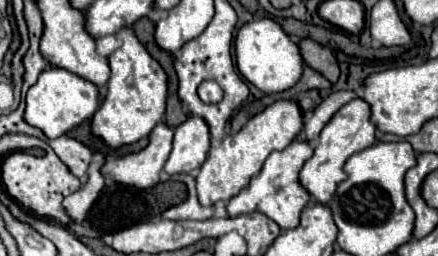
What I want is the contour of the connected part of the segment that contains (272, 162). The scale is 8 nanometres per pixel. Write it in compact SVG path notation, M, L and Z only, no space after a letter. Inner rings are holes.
M294 140L290 146L286 146L282 152L272 152L262 170L250 178L248 186L230 198L226 202L226 212L230 218L250 214L250 212L260 212L274 220L282 230L290 230L298 226L298 216L302 214L302 208L310 202L310 194L298 184L298 172L302 170L302 164L312 156L312 146L306 144L304 140Z

